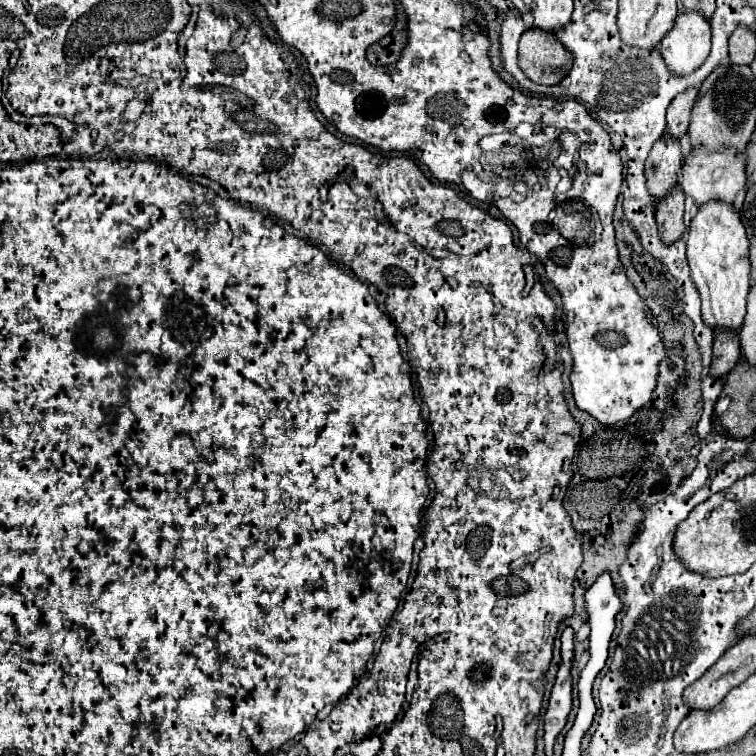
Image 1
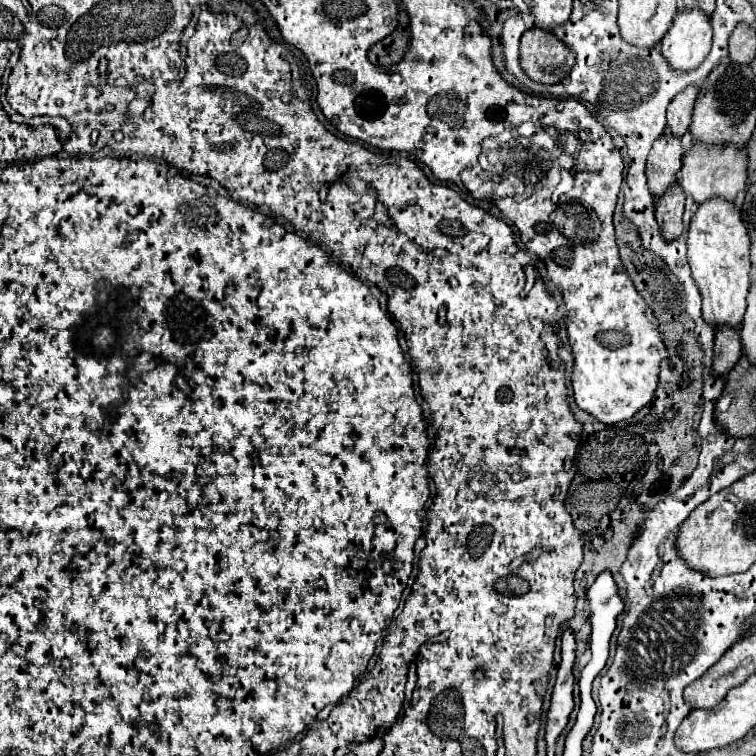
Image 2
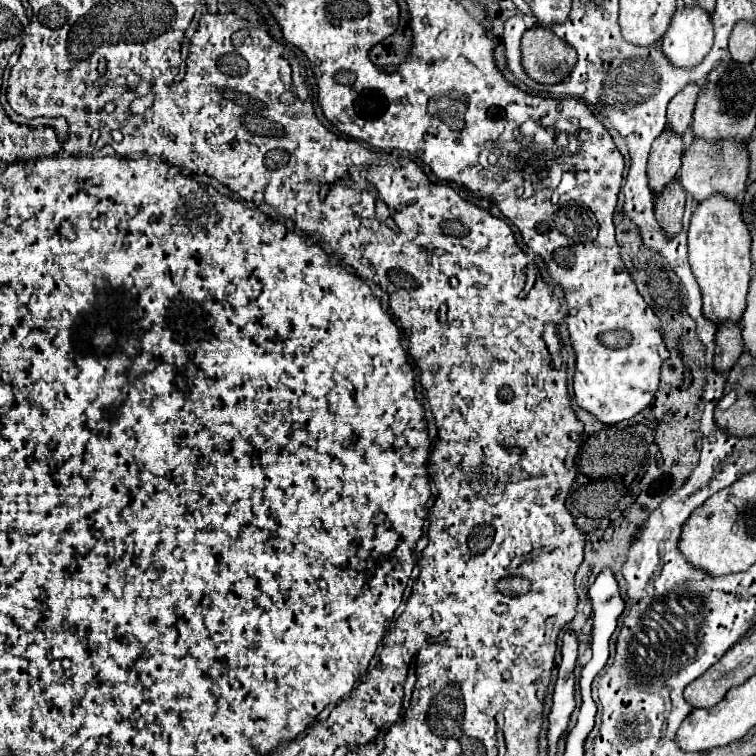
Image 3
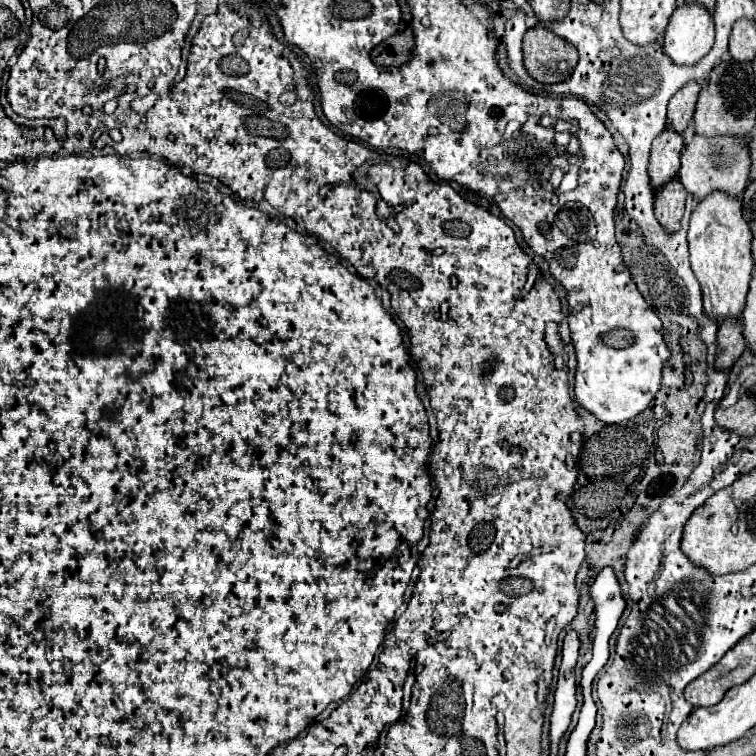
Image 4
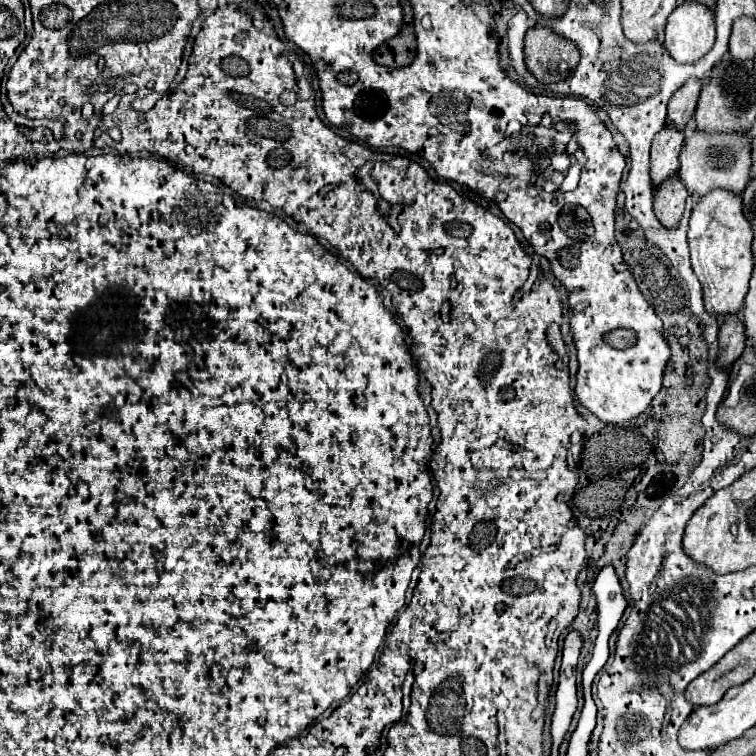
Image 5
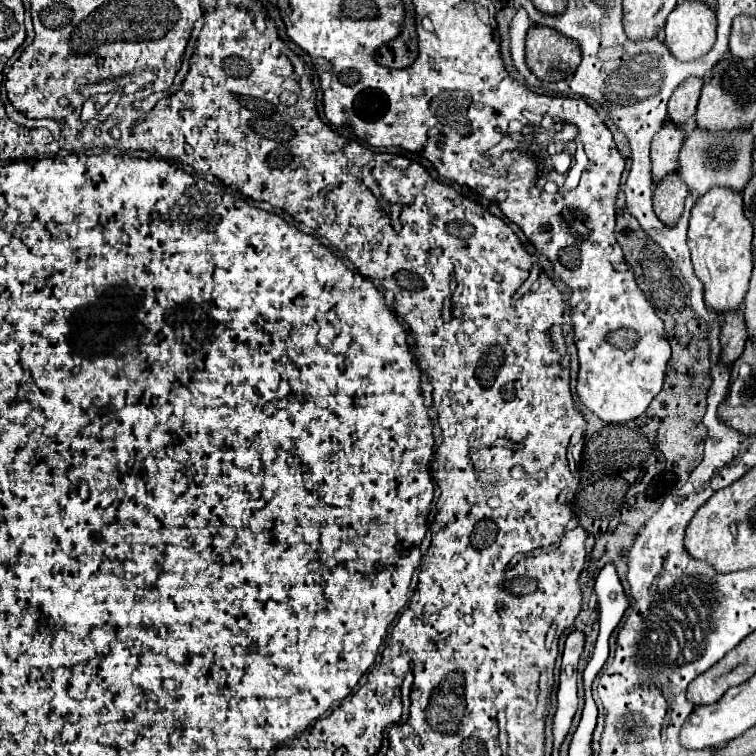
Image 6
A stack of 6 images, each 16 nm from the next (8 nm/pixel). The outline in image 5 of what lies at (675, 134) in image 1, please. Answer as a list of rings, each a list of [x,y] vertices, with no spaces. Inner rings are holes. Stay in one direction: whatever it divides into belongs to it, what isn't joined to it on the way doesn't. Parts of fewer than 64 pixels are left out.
[[[688,80],[668,102],[668,122],[672,124],[672,128],[676,130],[684,130],[686,124],[692,120],[694,116],[694,108],[698,102],[698,94],[700,94],[700,82],[698,80]]]

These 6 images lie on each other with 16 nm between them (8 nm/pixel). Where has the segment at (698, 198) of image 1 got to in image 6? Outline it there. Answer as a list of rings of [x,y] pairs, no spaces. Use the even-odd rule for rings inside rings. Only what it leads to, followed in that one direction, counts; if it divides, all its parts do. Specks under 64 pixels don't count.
[[[694,128],[690,138],[684,140],[680,150],[680,170],[678,174],[686,182],[688,190],[704,196],[714,186],[730,188],[732,192],[742,192],[746,182],[750,180],[752,168],[752,132],[736,130],[736,132],[704,132]]]

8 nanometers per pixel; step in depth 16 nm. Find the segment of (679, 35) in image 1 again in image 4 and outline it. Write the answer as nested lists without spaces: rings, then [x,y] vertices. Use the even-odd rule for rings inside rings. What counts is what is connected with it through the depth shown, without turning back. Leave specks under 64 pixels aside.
[[[696,4],[676,8],[664,34],[664,54],[678,66],[694,66],[710,52],[712,44],[712,14]]]

